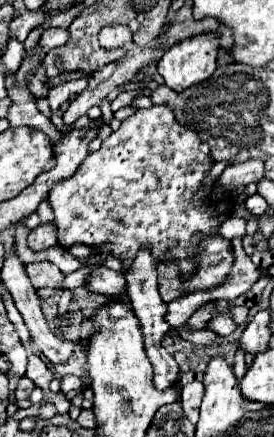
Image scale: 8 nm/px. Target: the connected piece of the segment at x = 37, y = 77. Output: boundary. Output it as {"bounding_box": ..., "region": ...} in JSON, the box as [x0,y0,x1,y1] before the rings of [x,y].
{"bounding_box":[29,68,49,96],"region":[[[41,68],[35,74],[29,76],[29,90],[31,90],[33,96],[45,96],[47,94],[49,88],[45,86],[45,80],[47,80],[47,76],[45,76],[45,72]]]}

